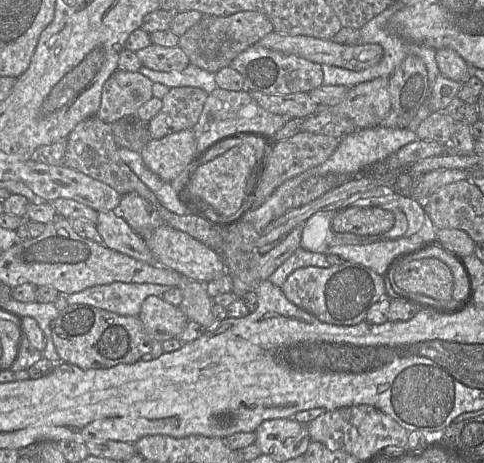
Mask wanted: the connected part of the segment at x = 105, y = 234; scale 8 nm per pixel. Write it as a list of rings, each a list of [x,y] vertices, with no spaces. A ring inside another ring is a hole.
[[[117,210],[98,212],[95,225],[103,244],[152,266],[161,265],[153,256],[145,240],[121,217]]]

